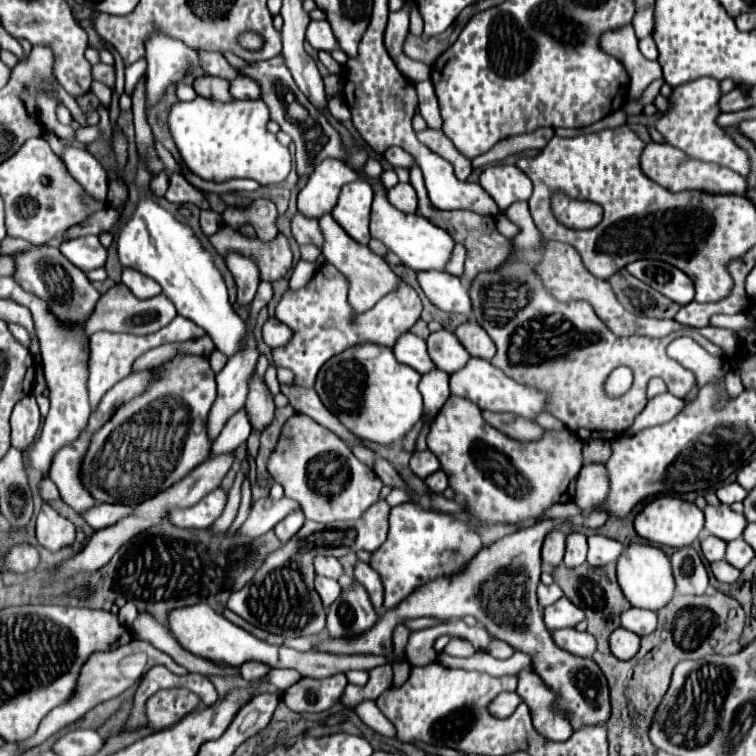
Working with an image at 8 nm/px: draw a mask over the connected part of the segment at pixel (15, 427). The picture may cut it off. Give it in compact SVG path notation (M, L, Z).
M33 395L23 397L15 407L13 407L13 415L11 415L11 445L25 451L41 425L41 415L39 415L39 407Z

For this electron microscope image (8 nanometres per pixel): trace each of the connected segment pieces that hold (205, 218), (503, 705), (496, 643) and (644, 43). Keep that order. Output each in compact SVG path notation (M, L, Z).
M211 209L201 210L199 222L203 233L211 236L219 230L222 217Z
M504 692L495 698L493 705L489 705L489 711L495 717L509 717L509 713L513 713L513 709L522 702L522 698L516 692Z
M493 639L487 651L489 651L493 657L497 657L497 659L507 659L507 657L511 657L511 655L515 653L515 649L513 649L511 645L507 645L505 641L499 641L499 639Z
M651 37L641 39L641 41L639 41L639 49L641 49L641 53L643 53L647 59L657 59L657 47L655 47L655 41L653 41Z

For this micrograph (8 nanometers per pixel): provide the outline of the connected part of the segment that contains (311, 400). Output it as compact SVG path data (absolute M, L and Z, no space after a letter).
M295 383L291 385L281 385L281 393L287 395L291 407L297 411L297 413L303 413L303 415L309 415L311 419L315 419L319 425L331 429L333 433L337 433L343 441L347 443L357 443L359 439L353 437L339 421L337 417L333 417L333 413L329 413L325 409L325 405L321 403L319 395L315 389L305 389L305 387L299 387Z

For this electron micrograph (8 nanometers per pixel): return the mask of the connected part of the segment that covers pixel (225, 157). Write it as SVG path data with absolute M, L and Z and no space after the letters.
M197 97L189 103L179 101L169 113L169 129L185 165L205 181L247 177L259 185L281 183L291 171L291 153L267 129L267 123L269 107L261 99L221 103Z

